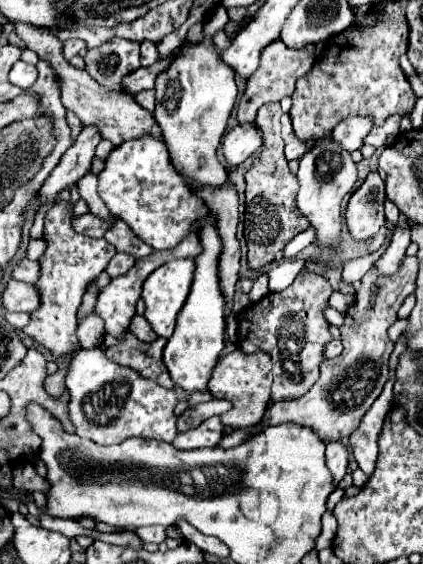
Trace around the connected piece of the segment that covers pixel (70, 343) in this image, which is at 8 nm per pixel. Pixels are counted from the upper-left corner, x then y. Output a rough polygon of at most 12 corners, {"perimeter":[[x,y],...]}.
{"perimeter":[[68,201],[46,215],[42,305],[24,333],[54,357],[78,343],[88,283],[116,255],[72,229]]}

